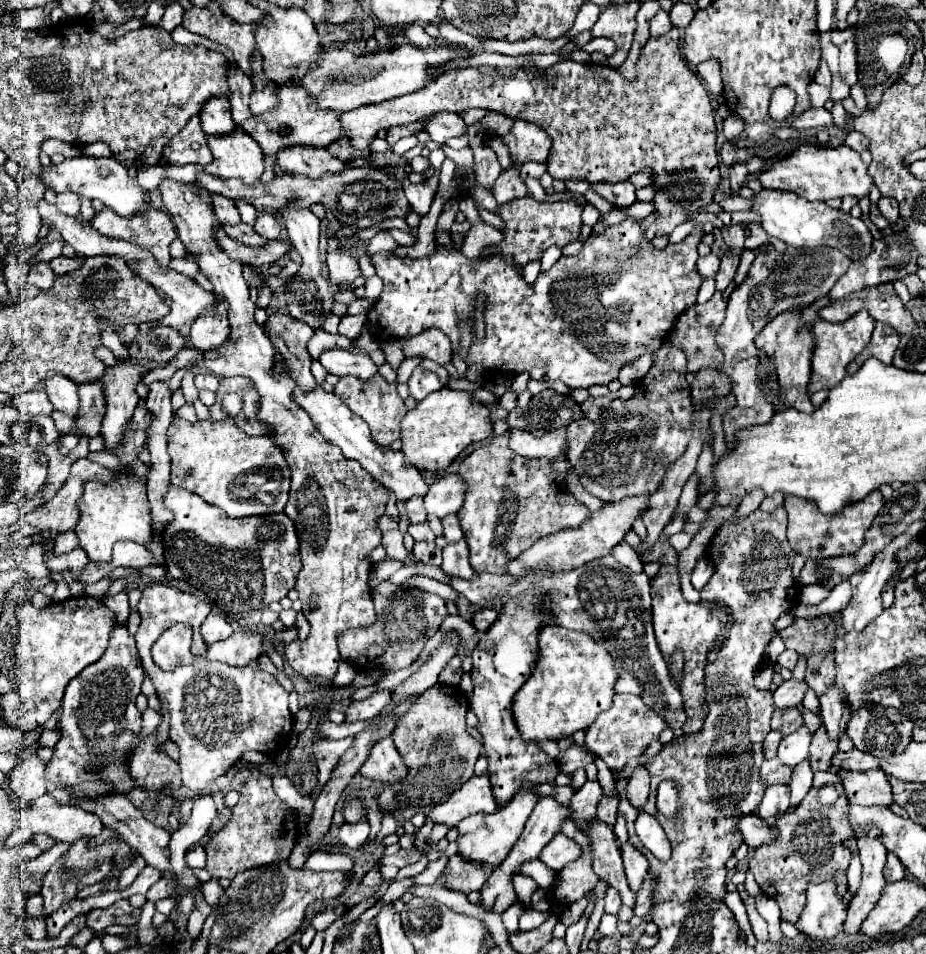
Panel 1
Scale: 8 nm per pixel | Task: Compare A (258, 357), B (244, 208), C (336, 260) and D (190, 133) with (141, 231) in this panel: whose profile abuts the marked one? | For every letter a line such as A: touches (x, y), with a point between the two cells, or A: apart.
A: touches (172, 222)
B: apart
C: apart
D: apart

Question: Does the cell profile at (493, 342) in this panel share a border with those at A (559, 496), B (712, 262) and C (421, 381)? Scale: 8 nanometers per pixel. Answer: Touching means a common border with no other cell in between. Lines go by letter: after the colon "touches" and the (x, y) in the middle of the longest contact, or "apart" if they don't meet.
A: apart
B: touches (696, 268)
C: apart

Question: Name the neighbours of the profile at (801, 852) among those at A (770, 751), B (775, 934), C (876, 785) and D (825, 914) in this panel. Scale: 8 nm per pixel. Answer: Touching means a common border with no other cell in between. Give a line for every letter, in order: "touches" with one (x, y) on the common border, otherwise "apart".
A: apart
B: touches (776, 903)
C: touches (845, 796)
D: touches (805, 893)

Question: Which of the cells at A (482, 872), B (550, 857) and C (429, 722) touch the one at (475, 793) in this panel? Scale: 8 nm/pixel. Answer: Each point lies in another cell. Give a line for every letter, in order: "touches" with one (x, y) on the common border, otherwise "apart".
A: apart
B: apart
C: touches (452, 793)

